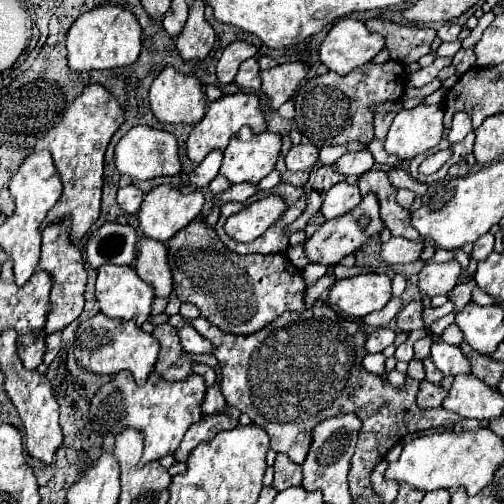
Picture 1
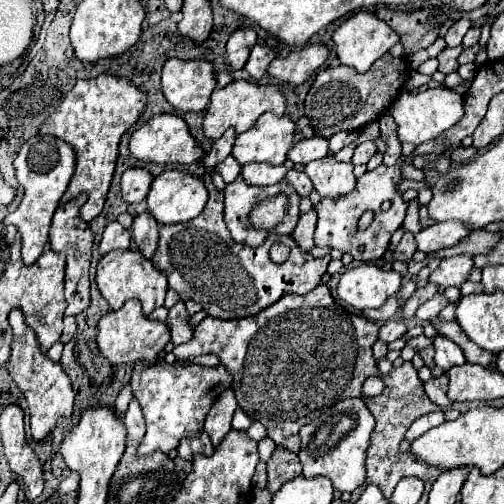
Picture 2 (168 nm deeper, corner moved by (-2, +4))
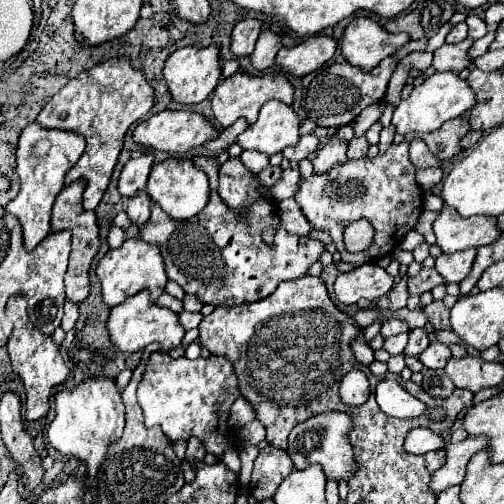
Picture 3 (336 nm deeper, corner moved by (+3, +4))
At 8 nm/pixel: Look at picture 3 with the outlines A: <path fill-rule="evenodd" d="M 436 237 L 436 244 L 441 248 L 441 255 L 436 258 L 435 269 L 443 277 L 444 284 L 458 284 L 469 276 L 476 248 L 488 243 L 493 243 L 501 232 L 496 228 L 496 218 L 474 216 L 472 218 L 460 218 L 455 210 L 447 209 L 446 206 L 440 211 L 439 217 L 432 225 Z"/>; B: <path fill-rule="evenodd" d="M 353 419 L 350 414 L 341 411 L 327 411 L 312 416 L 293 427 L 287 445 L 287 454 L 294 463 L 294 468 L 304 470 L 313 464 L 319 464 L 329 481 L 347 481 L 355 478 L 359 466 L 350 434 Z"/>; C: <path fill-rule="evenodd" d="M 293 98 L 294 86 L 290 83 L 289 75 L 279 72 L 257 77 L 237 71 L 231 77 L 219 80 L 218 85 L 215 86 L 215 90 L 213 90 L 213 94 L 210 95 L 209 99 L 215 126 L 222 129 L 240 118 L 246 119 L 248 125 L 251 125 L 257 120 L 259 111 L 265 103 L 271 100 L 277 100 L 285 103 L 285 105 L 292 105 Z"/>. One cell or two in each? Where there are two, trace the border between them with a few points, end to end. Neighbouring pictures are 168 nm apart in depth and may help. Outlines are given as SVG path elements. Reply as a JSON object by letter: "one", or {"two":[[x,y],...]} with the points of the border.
{"A":{"two":[[475,248],[469,247],[456,252],[442,253]]},"B":"one","C":"one"}

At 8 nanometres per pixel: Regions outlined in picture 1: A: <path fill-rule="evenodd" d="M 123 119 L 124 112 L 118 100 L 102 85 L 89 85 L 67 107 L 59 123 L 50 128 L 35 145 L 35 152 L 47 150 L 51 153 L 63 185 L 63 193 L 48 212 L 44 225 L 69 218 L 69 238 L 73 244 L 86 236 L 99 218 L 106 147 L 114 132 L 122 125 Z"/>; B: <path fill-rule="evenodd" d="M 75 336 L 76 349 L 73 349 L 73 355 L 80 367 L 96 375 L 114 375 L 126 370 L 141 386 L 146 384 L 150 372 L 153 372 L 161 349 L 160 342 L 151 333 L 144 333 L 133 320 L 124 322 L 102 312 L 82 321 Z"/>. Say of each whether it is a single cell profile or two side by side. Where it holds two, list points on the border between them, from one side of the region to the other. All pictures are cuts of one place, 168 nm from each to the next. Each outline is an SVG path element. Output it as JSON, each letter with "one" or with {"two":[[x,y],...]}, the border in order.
{"A":"one","B":"one"}

